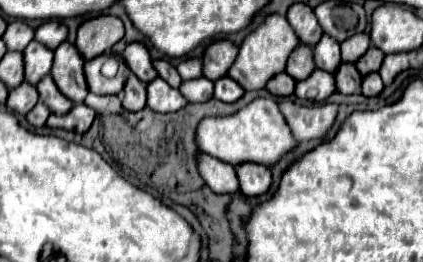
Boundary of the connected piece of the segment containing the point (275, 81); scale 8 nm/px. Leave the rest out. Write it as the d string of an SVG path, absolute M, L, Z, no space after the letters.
M281 72L269 80L267 90L275 96L293 96L295 94L295 80L291 76L287 76L285 72Z

